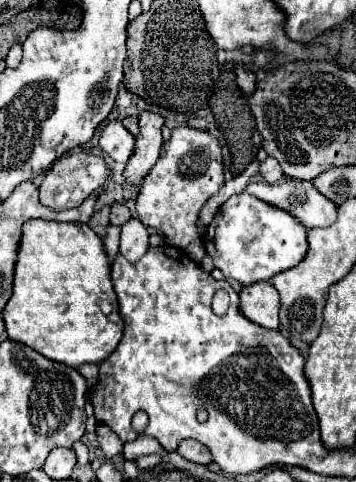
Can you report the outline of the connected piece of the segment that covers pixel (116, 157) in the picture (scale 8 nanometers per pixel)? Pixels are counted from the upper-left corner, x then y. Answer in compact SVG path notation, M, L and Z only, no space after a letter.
M111 121L99 139L99 147L117 163L125 163L133 149L135 149L135 137L121 125L121 121Z

